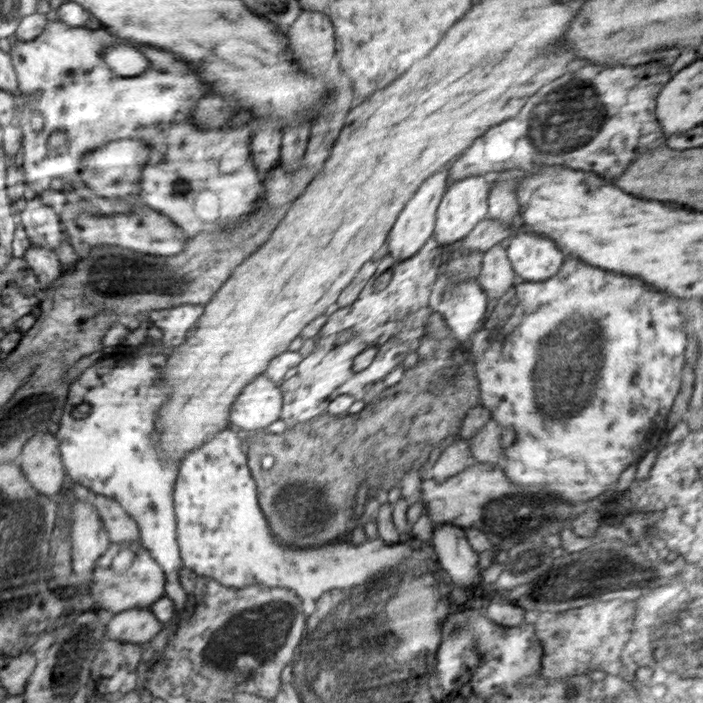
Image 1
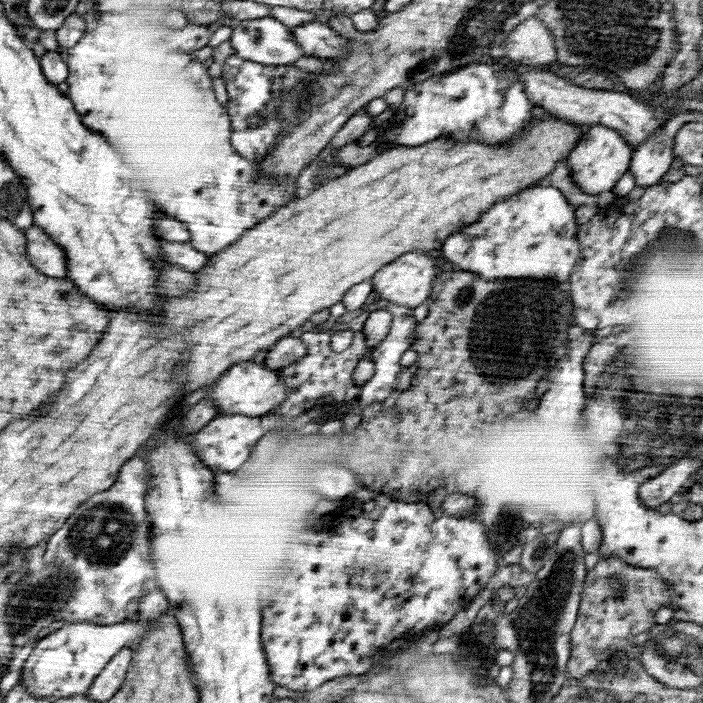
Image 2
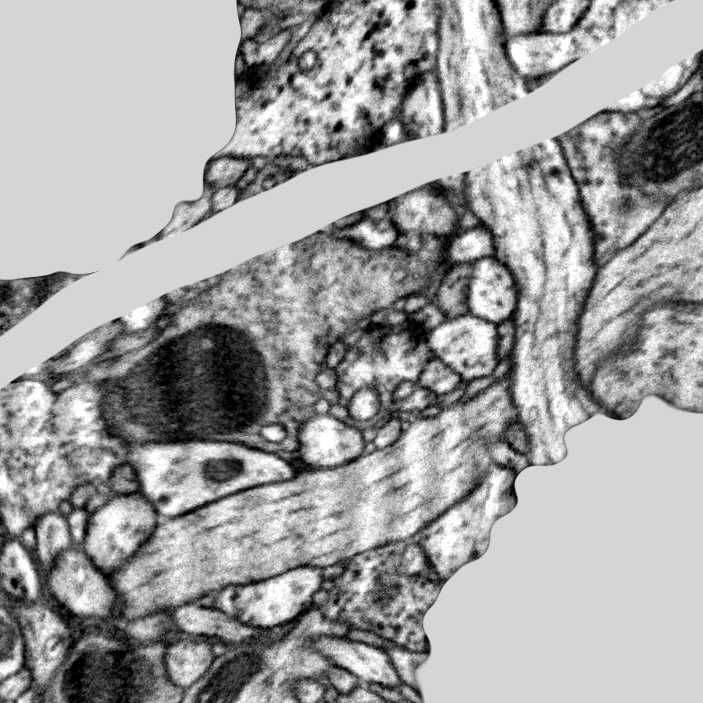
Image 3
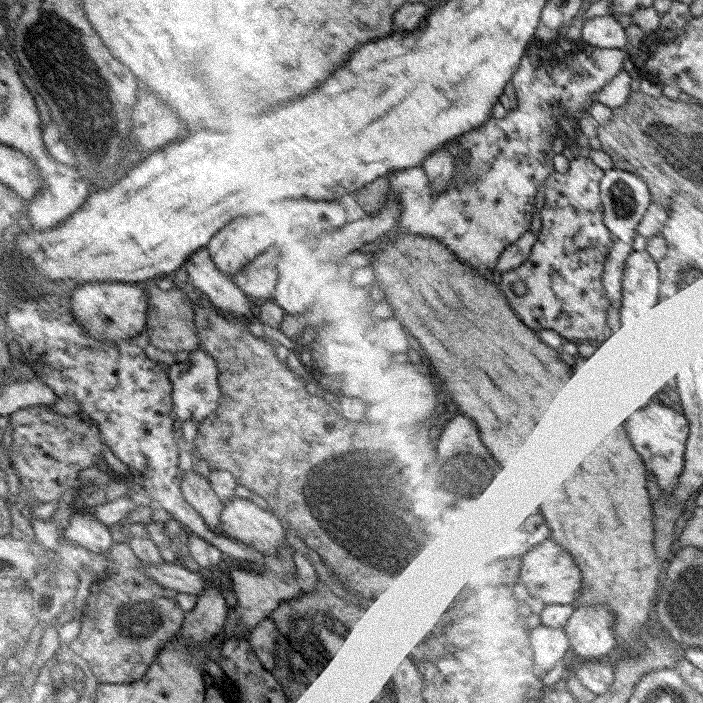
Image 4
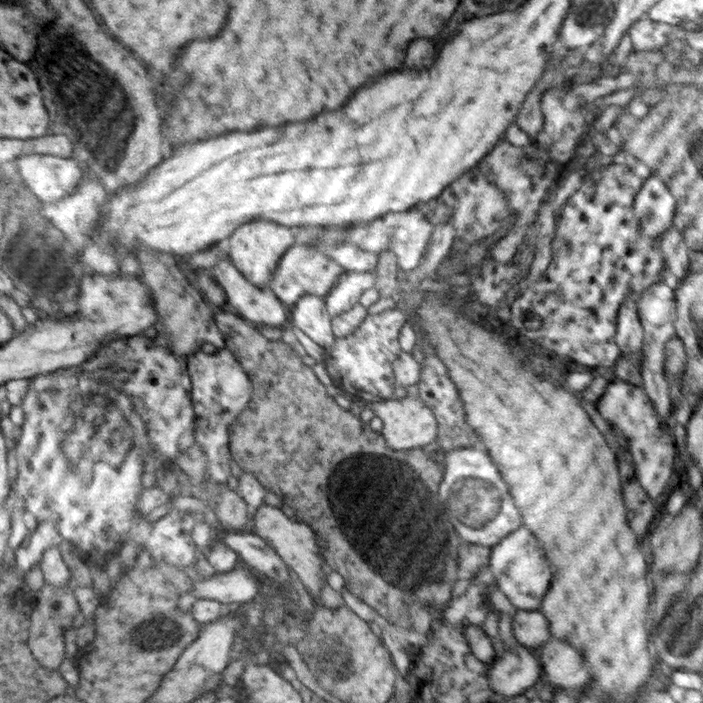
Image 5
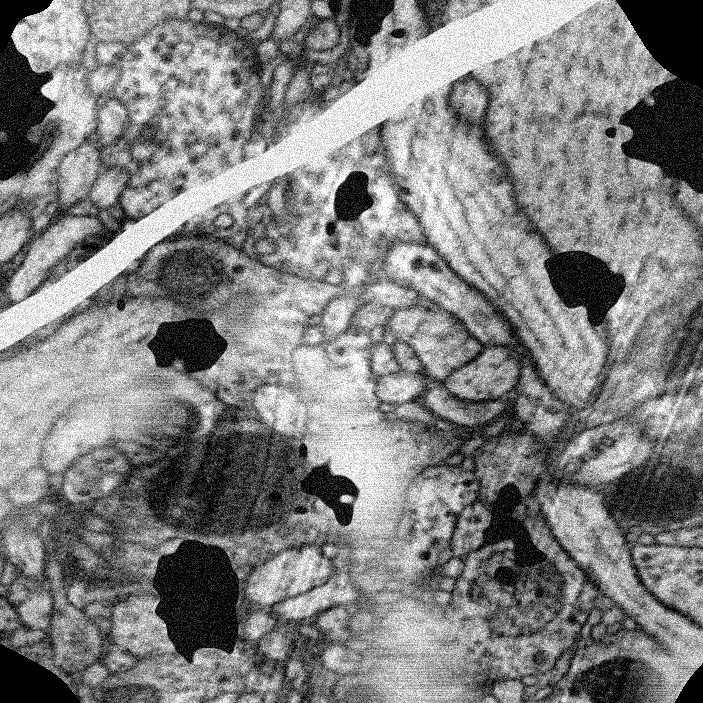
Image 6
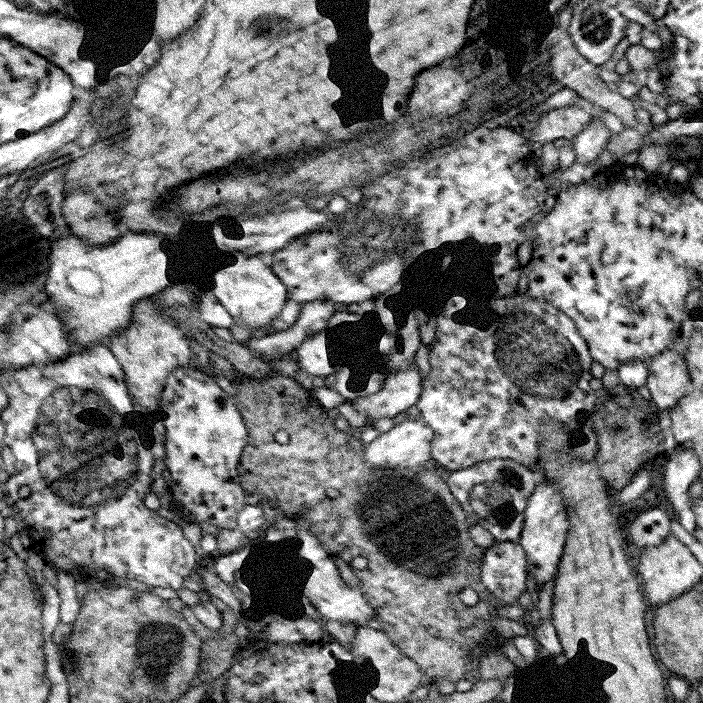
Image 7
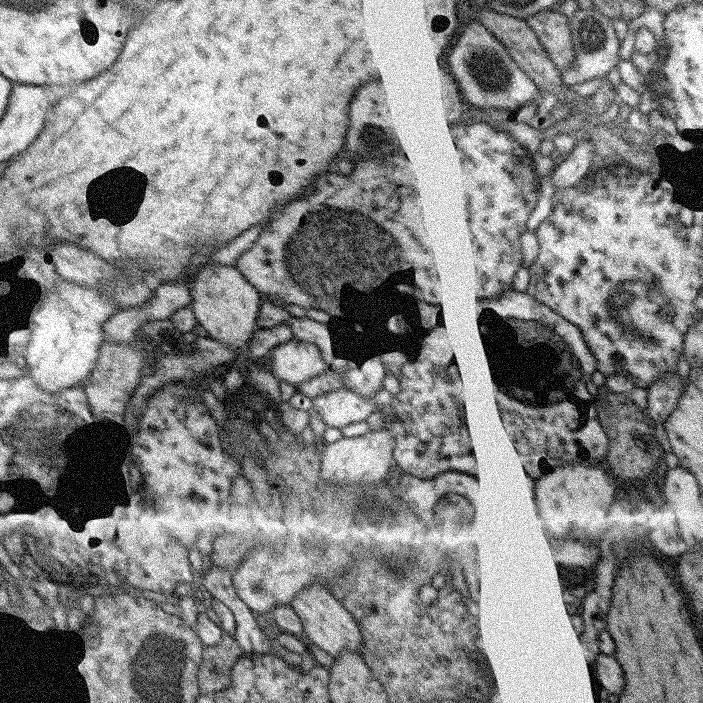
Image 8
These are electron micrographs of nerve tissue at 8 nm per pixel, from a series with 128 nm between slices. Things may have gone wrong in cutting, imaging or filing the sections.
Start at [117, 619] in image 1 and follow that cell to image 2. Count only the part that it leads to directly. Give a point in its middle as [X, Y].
[650, 159]

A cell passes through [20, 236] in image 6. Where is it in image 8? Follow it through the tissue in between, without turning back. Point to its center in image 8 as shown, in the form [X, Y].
[682, 490]

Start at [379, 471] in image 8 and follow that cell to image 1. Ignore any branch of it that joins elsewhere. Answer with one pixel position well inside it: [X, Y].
[259, 405]

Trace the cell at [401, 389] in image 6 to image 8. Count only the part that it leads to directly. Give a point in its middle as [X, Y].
[297, 362]

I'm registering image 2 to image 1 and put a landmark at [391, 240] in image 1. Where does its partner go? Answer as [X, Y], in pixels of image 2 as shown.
[243, 374]

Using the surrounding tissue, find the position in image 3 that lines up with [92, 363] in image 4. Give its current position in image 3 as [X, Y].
[369, 57]

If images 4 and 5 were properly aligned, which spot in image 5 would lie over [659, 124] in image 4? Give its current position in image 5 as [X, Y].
[702, 130]

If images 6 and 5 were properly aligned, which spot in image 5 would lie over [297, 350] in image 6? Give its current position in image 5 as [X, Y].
[416, 375]

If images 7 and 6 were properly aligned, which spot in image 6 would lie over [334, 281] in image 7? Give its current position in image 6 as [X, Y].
[420, 341]

